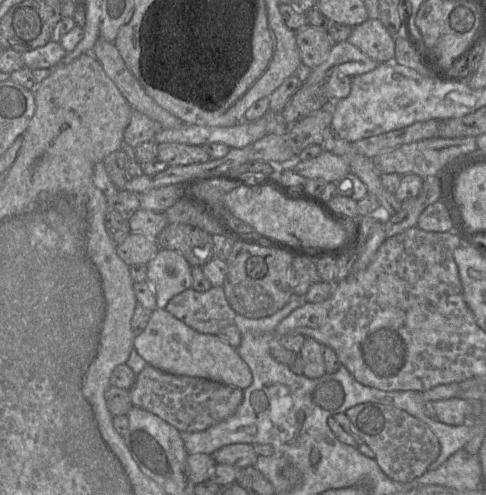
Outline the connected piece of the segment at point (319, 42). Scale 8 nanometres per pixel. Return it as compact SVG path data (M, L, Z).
M306 25L296 31L297 45L300 50L302 68L312 70L327 57L334 42L327 30Z

